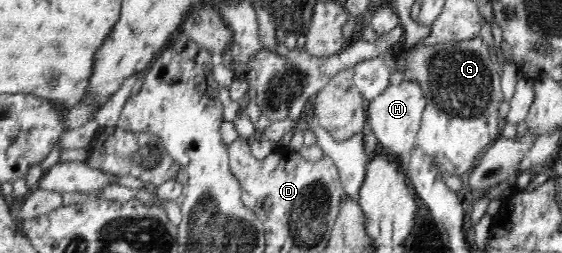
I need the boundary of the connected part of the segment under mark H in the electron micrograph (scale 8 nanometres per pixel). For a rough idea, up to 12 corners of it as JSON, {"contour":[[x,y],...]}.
{"contour":[[404,79],[367,103],[377,151],[405,165],[426,98]]}

